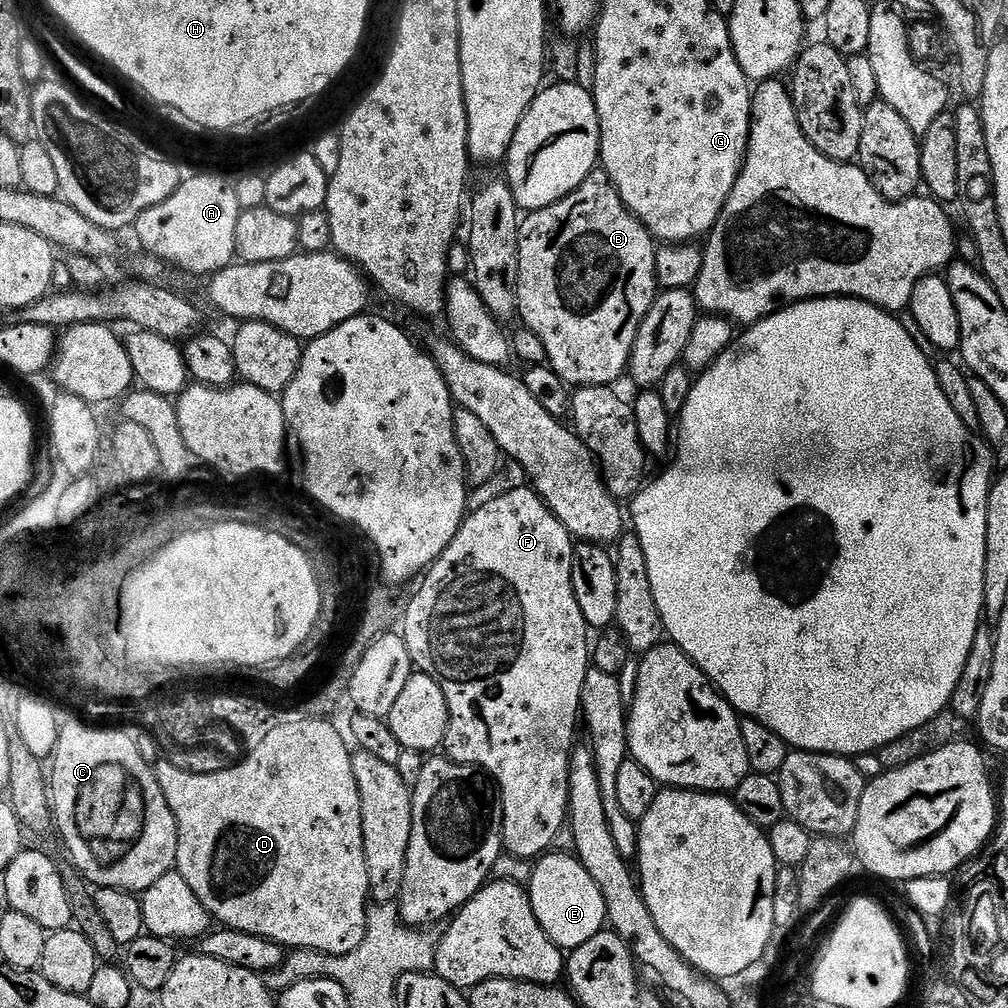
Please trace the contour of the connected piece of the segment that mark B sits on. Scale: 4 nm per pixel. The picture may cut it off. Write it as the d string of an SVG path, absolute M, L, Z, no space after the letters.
M593 170L582 182L582 186L575 188L566 198L557 204L546 206L537 212L529 212L520 221L520 249L518 250L518 306L516 307L523 327L534 330L538 338L542 338L542 346L546 346L548 355L547 367L558 374L558 378L569 386L582 388L602 388L615 385L616 379L628 371L628 363L634 350L634 342L638 338L638 330L650 310L650 306L658 295L658 285L655 276L655 258L658 241L648 227L626 207L618 190L610 182L610 178L602 170Z

